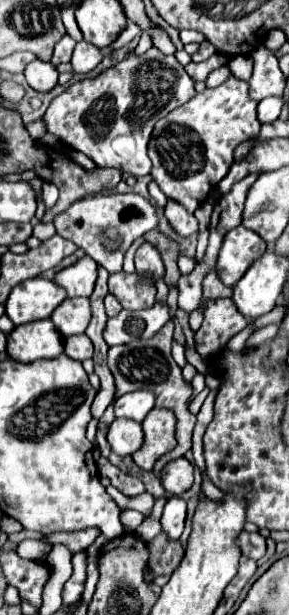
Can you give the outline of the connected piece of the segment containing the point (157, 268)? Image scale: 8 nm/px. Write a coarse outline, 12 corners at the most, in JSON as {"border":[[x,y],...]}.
{"border":[[150,243],[136,249],[136,271],[164,275],[158,251]]}

